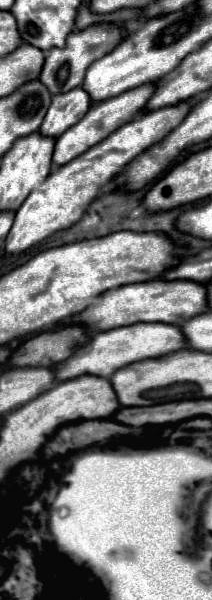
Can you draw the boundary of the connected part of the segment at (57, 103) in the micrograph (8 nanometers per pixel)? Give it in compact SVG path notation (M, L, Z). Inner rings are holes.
M74 88L66 94L54 96L38 132L42 136L50 136L50 138L60 136L72 124L76 124L76 122L80 122L80 118L84 118L84 112L88 112L90 104L92 102L82 88Z

